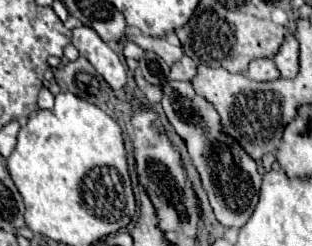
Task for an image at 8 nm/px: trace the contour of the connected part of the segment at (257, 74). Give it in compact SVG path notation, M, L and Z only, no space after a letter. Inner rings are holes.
M257 58L257 60L253 60L249 64L247 76L251 80L257 80L257 82L269 82L269 80L277 80L279 78L279 70L277 70L277 66L275 66L273 60Z

